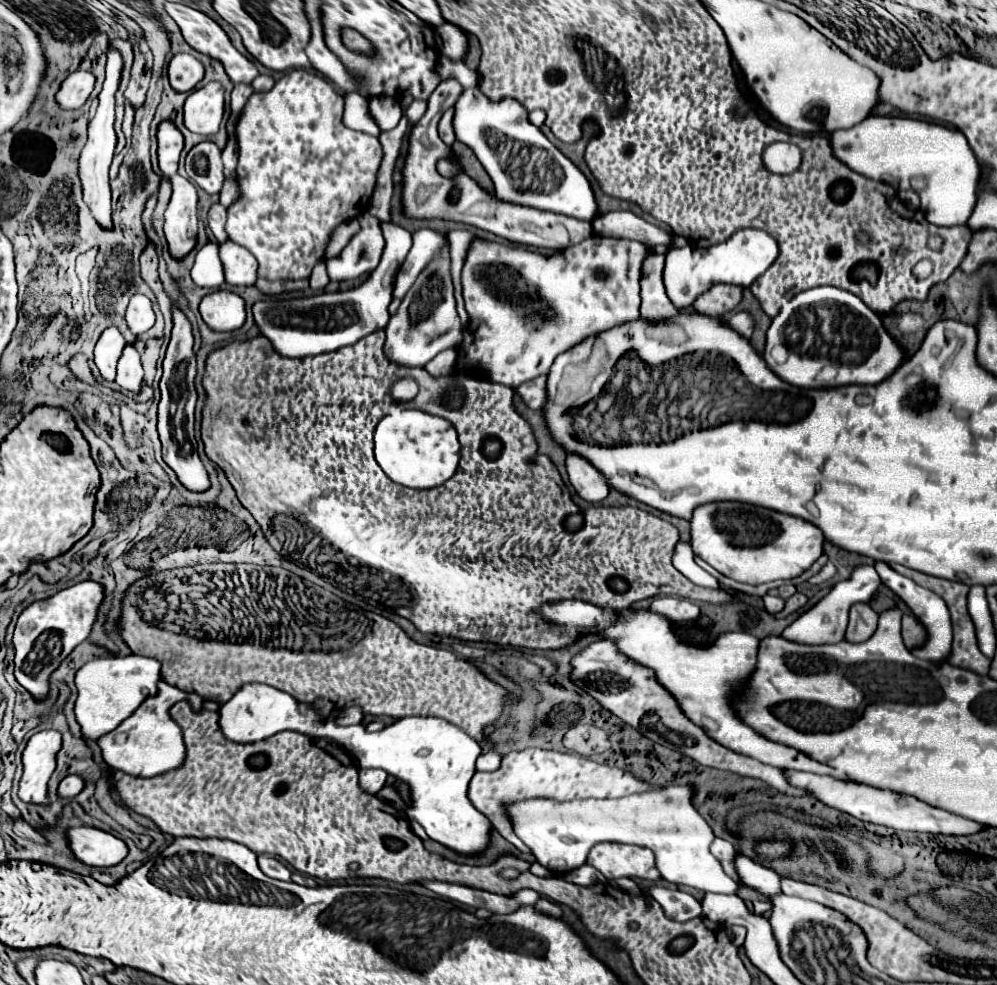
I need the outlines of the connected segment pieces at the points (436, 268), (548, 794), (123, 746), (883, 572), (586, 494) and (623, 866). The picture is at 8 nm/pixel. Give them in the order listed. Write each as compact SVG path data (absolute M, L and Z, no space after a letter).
M446 238L446 246L440 250L438 256L434 256L434 260L418 274L416 282L412 284L412 288L408 290L408 294L404 296L398 312L394 316L390 316L390 322L384 328L386 332L386 356L400 364L400 366L426 366L438 352L442 352L444 348L458 348L462 342L462 324L456 312L456 300L454 300L454 286L452 286L452 276L450 276L450 242Z
M526 748L522 752L510 752L504 756L500 770L488 774L474 774L468 786L468 798L476 810L480 810L492 826L520 852L530 852L528 846L514 834L512 822L506 814L506 804L522 802L530 798L550 798L550 800L576 800L576 798L622 798L634 792L642 792L648 788L656 788L652 784L644 784L636 780L630 772L620 768L612 768L606 764L596 764L584 756L562 754L554 750Z
M160 680L156 696L146 698L142 706L130 718L126 718L126 722L122 722L118 728L106 734L102 742L98 742L106 764L112 766L114 770L126 772L130 776L142 776L142 778L154 778L180 768L186 760L186 746L182 740L180 726L170 718L168 712L178 700L184 700L184 698L191 704L194 711L202 709L203 700L200 696L178 690Z
M878 560L878 562L874 564L874 568L876 568L876 572L878 572L882 584L886 584L886 586L912 610L912 614L918 618L918 622L926 628L926 634L928 634L926 642L924 642L922 646L918 646L918 648L912 648L910 652L912 652L916 658L920 658L920 660L930 660L930 662L942 662L942 660L946 660L951 650L953 629L949 610L946 604L944 604L944 600L942 600L938 594L934 594L934 592L930 592L930 590L918 586L918 584L912 582L910 578L906 578L906 576L902 576L902 574L894 572L886 562L880 562L880 560Z
M568 452L566 454L566 468L568 468L570 484L576 488L576 492L584 500L596 504L608 496L606 476L596 466L592 466L584 456Z
M600 842L590 852L586 862L600 870L606 878L646 878L660 880L658 868L654 866L654 854L642 846Z

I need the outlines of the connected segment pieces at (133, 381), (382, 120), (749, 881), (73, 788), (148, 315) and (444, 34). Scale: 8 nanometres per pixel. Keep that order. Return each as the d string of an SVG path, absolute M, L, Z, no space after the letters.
M126 344L122 350L122 356L118 360L118 372L116 372L116 384L128 392L138 392L140 382L142 382L142 364L140 364L140 354L132 344Z
M372 96L370 98L370 114L376 120L380 130L388 131L398 125L402 117L402 106L395 98Z
M736 854L734 856L734 868L736 868L736 874L738 874L738 878L744 886L760 892L768 900L782 892L780 890L780 880L782 878L774 870L754 862L752 858L748 858L744 854Z
M62 780L58 786L58 794L70 794L70 798L74 798L76 794L80 794L84 788L84 780Z
M136 294L132 296L128 308L126 308L126 320L128 320L128 328L132 334L144 334L146 330L150 330L154 326L154 310L150 300L144 294Z
M446 22L438 28L434 28L434 38L436 38L436 44L442 50L442 54L446 54L448 58L454 58L454 60L464 60L468 38L458 26Z

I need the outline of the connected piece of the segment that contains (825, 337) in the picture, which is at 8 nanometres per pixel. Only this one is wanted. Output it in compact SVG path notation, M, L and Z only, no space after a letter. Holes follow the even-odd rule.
M834 286L812 288L786 302L768 328L768 342L764 352L768 368L778 374L780 380L798 388L828 386L828 382L814 380L818 370L826 364L838 368L838 374L830 386L878 384L882 378L888 378L896 366L904 362L904 358L906 356L902 348L894 338L890 338L880 316L874 314L858 296ZM774 346L784 346L788 350L788 360L784 364L776 364L770 356Z

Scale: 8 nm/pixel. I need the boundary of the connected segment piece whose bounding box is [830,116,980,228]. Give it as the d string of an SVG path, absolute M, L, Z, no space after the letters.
M872 116L866 118L866 122L860 122L858 126L850 130L834 130L830 134L830 146L834 150L834 158L838 158L842 164L850 166L850 170L864 174L870 180L890 180L894 178L900 184L910 182L914 176L924 176L928 180L926 190L922 190L920 198L920 210L924 212L926 220L934 226L968 226L968 218L976 204L976 190L978 190L978 178L980 168L978 160L968 146L968 140L958 132L950 130L940 124L930 124L914 118L888 118L888 116Z

